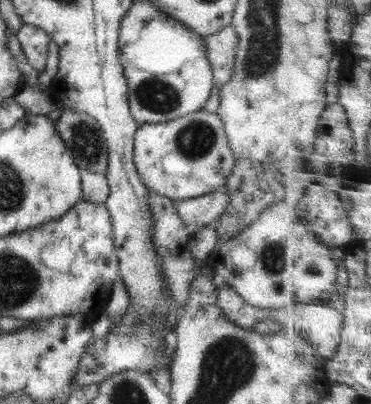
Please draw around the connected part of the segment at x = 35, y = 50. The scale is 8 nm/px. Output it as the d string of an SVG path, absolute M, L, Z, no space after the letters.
M25 23L16 38L19 38L22 52L28 60L28 64L41 71L47 63L49 42L52 41L50 36L40 27Z

